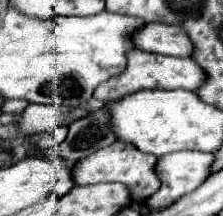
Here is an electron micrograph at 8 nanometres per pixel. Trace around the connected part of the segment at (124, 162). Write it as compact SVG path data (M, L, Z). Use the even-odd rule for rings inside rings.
M115 141L113 145L93 153L93 157L79 161L73 169L73 177L79 185L119 181L123 185L129 185L129 189L133 189L133 193L137 193L137 197L151 197L161 187L161 181L157 177L157 157L141 153L135 145L123 143L123 141Z

